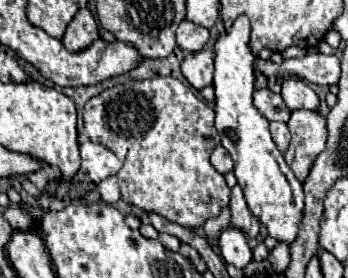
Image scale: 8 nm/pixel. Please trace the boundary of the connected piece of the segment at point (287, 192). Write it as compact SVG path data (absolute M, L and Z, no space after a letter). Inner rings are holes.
M239 16L231 30L215 42L215 128L221 144L235 160L235 176L253 216L277 242L291 244L303 218L303 186L287 166L283 154L269 134L269 120L253 106L255 56L249 50L249 18Z

